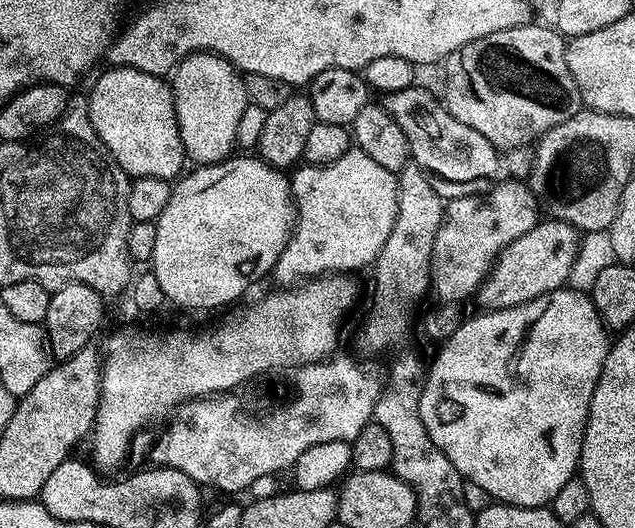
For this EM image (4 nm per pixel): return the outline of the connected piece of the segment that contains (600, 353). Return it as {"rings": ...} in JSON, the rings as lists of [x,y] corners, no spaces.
{"rings":[[[564,286],[555,292],[546,293],[544,296],[533,298],[521,305],[512,308],[497,309],[495,311],[483,310],[480,316],[464,319],[457,331],[445,341],[442,341],[439,353],[431,364],[431,369],[426,369],[425,379],[422,381],[423,393],[421,394],[421,422],[425,422],[425,430],[429,430],[429,438],[453,462],[453,466],[464,480],[477,482],[481,490],[490,494],[492,501],[501,504],[512,504],[522,508],[541,508],[550,505],[556,498],[561,486],[569,482],[575,475],[579,466],[579,455],[583,445],[583,431],[587,425],[589,402],[593,398],[595,384],[603,369],[609,347],[608,329],[603,327],[603,320],[597,314],[590,295],[586,291],[576,290]]]}

